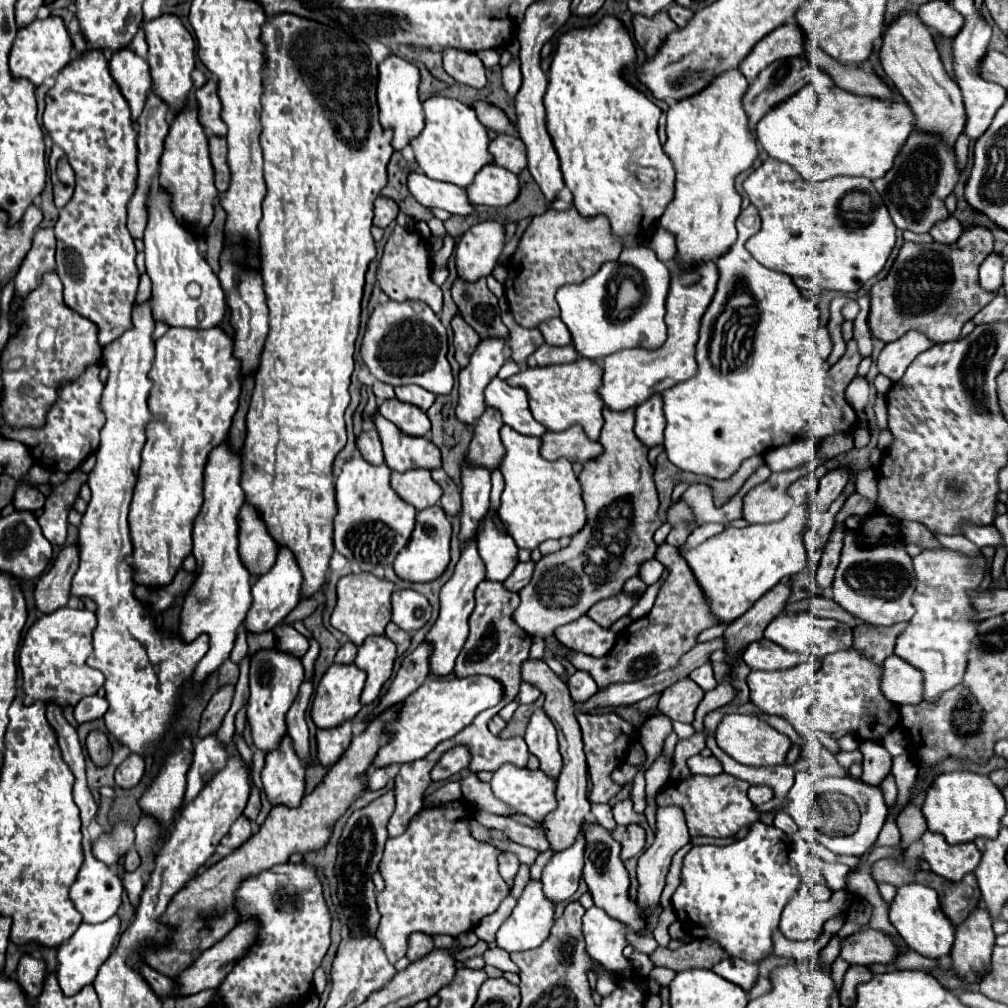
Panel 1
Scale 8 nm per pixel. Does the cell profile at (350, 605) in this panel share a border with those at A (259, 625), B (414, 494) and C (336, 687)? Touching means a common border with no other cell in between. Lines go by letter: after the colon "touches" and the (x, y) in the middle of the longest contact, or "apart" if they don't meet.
A: apart
B: apart
C: apart

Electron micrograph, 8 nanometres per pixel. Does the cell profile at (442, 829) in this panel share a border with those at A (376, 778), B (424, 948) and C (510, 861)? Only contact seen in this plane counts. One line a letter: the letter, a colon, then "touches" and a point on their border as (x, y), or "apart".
A: apart
B: touches (411, 935)
C: touches (500, 872)

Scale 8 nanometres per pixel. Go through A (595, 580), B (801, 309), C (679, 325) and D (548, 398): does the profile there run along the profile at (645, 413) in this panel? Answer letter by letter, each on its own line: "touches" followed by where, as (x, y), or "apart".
A: touches (634, 432)
B: touches (663, 416)
C: touches (646, 400)
D: apart

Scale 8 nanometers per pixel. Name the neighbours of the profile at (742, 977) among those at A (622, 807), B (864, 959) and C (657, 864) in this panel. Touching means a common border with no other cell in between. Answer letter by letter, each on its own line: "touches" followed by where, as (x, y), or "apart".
A: apart
B: apart
C: apart

